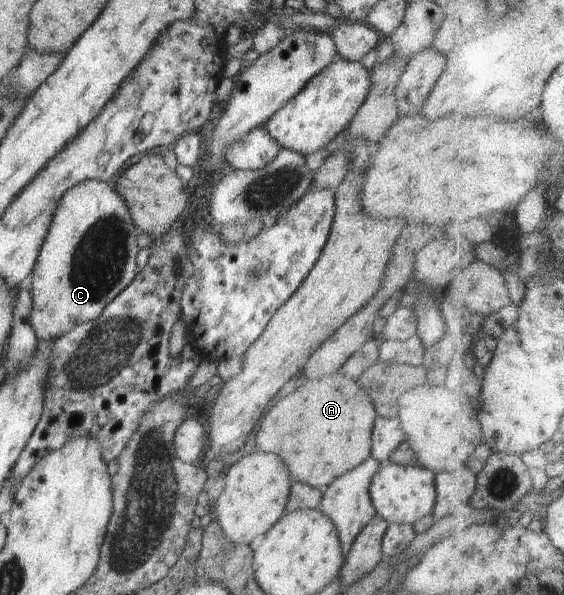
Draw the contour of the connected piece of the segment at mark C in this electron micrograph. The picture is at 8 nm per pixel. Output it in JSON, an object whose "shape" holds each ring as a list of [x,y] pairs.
{"shape":[[[85,180],[62,195],[30,276],[32,310],[29,321],[38,343],[39,340],[55,341],[76,326],[96,320],[100,312],[134,280],[137,273],[136,258],[140,250],[136,240],[140,234],[126,203],[112,182]]]}

